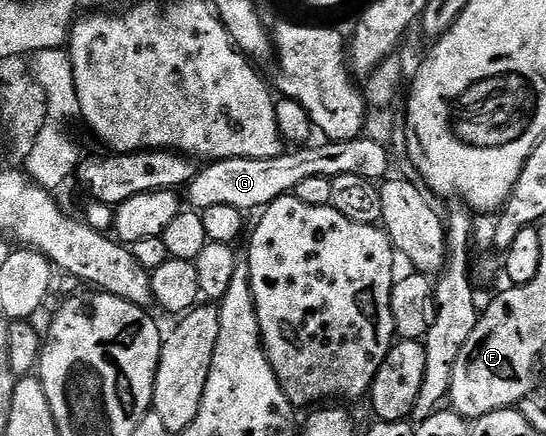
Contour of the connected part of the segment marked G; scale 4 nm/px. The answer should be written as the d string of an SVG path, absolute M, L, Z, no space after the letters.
M366 136L346 142L326 141L325 146L313 145L294 149L294 154L282 152L277 158L225 158L222 162L202 165L197 171L197 177L187 187L188 205L198 212L215 208L219 204L231 204L231 208L239 208L242 212L257 212L275 200L292 195L297 186L311 176L332 179L339 176L363 176L370 180L381 180L389 174L390 147Z

